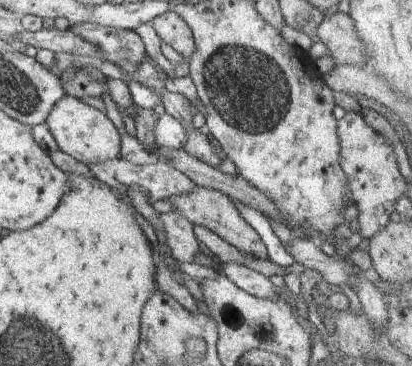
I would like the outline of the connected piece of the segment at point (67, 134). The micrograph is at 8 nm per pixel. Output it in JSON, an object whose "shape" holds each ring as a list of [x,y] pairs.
{"shape":[[[64,93],[61,99],[51,108],[44,123],[47,124],[51,135],[57,142],[58,149],[65,151],[65,153],[86,165],[120,157],[121,136],[113,122],[109,120],[107,114],[89,106],[78,97]]]}

